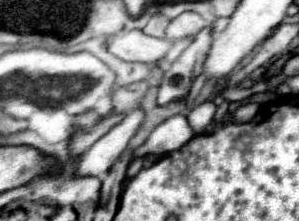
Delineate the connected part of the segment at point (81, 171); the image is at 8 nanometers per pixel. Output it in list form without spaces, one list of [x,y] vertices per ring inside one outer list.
[[[134,108],[132,112],[128,112],[122,122],[110,128],[98,142],[94,142],[84,152],[82,162],[78,164],[78,176],[104,176],[128,148],[132,136],[140,130],[142,120],[144,120],[142,108]]]

